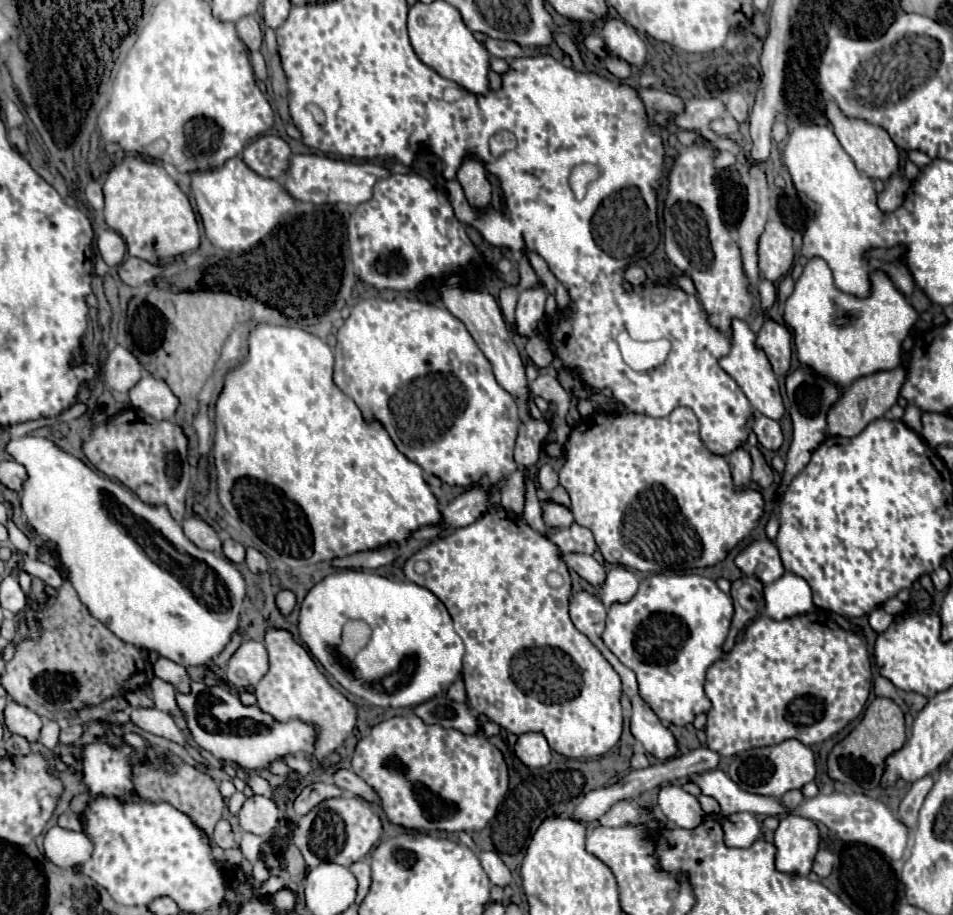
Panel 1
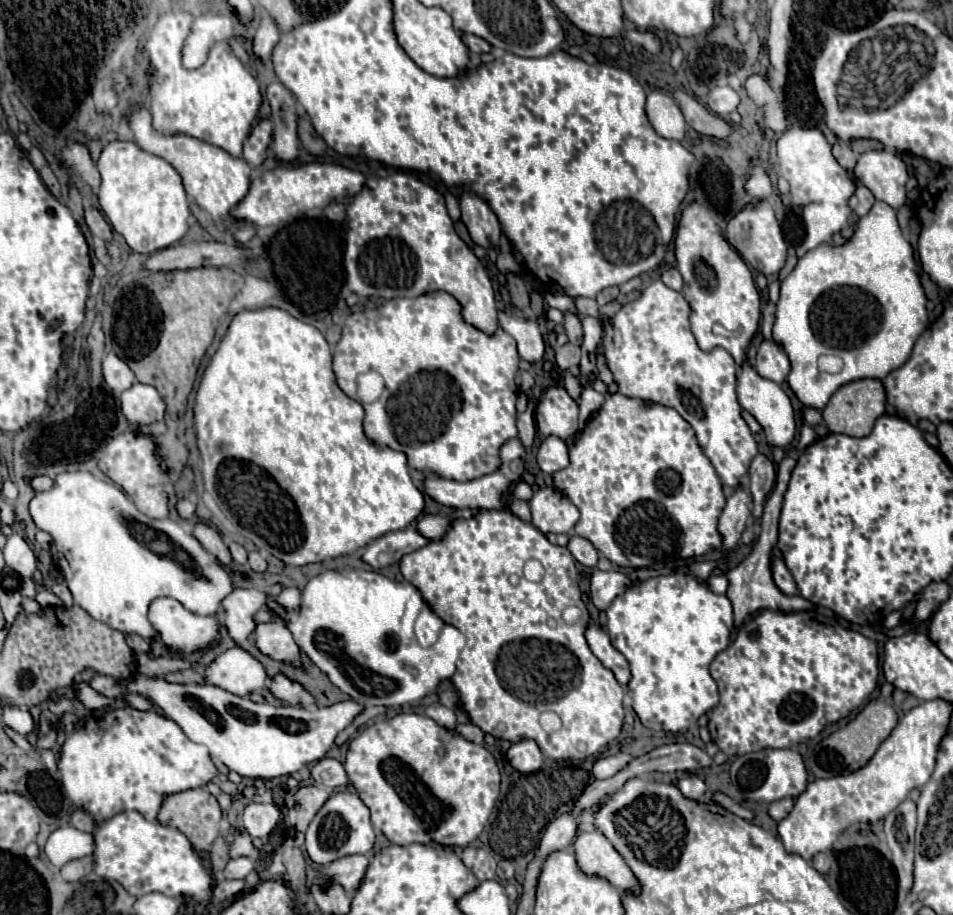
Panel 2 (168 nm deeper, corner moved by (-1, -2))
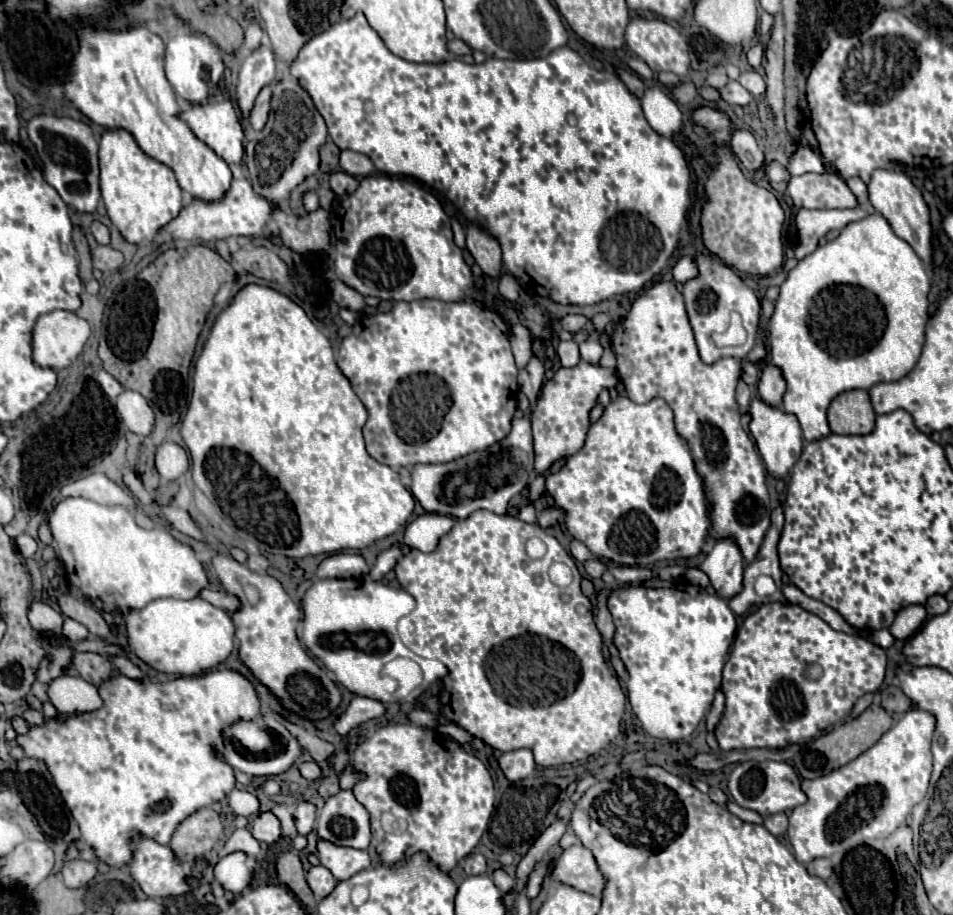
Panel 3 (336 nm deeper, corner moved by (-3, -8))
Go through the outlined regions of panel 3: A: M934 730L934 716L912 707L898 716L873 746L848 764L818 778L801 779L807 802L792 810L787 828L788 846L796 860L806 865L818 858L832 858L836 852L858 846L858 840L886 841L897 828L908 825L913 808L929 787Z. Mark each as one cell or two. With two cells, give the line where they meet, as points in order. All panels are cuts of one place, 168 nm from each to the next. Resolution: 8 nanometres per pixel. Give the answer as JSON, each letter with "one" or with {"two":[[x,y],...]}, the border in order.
{"A":"one"}

